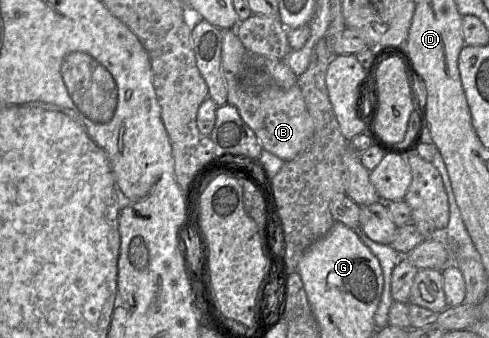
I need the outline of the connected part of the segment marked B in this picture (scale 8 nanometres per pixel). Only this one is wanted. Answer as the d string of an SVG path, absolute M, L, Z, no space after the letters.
M221 29L221 30L222 30L222 71L223 71L225 80L226 80L228 104L233 105L237 108L241 118L254 131L263 150L266 150L266 151L272 153L273 155L279 157L283 161L292 160L293 158L295 158L297 156L297 154L300 151L304 150L307 147L307 140L309 138L311 138L311 136L313 135L313 132L314 132L314 122L313 122L311 115L309 114L309 112L307 110L300 87L297 84L294 84L289 89L283 89L283 88L279 87L265 66L251 66L250 65L250 62L248 61L248 55L251 55L251 54L244 47L243 43L237 36L235 29Z

